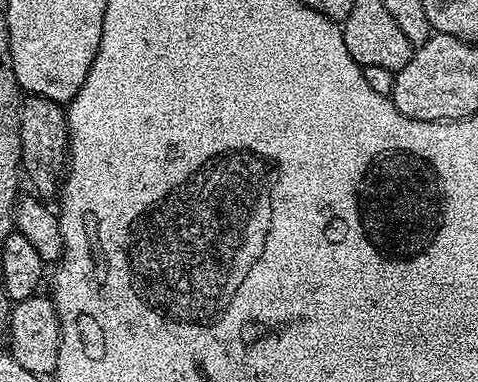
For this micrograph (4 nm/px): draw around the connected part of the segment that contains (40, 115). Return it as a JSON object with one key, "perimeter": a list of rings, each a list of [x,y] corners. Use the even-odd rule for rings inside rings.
{"perimeter":[[[27,95],[21,101],[19,116],[19,142],[21,167],[39,197],[57,193],[67,163],[68,118],[61,103],[46,100],[45,97]]]}

